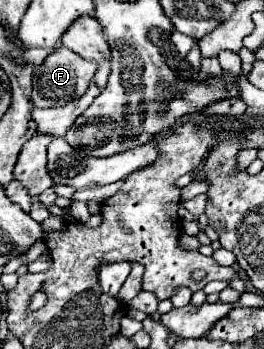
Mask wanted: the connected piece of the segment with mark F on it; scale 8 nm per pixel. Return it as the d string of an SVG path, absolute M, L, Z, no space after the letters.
M60 46L60 48L54 48L54 52L38 66L34 68L34 78L32 78L32 84L34 84L34 90L32 90L32 102L36 108L52 108L52 106L64 106L66 102L74 102L78 100L90 80L94 78L96 74L96 64L94 62L88 62L84 60L82 56L78 56L76 52Z

